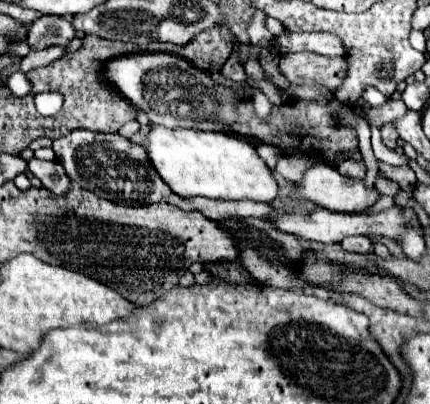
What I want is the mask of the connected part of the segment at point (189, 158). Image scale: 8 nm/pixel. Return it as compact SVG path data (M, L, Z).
M154 125L142 145L146 147L148 159L162 181L168 183L180 197L200 195L220 201L248 199L270 203L278 193L276 179L266 163L258 157L256 149L236 135L196 129L166 129L162 125Z

